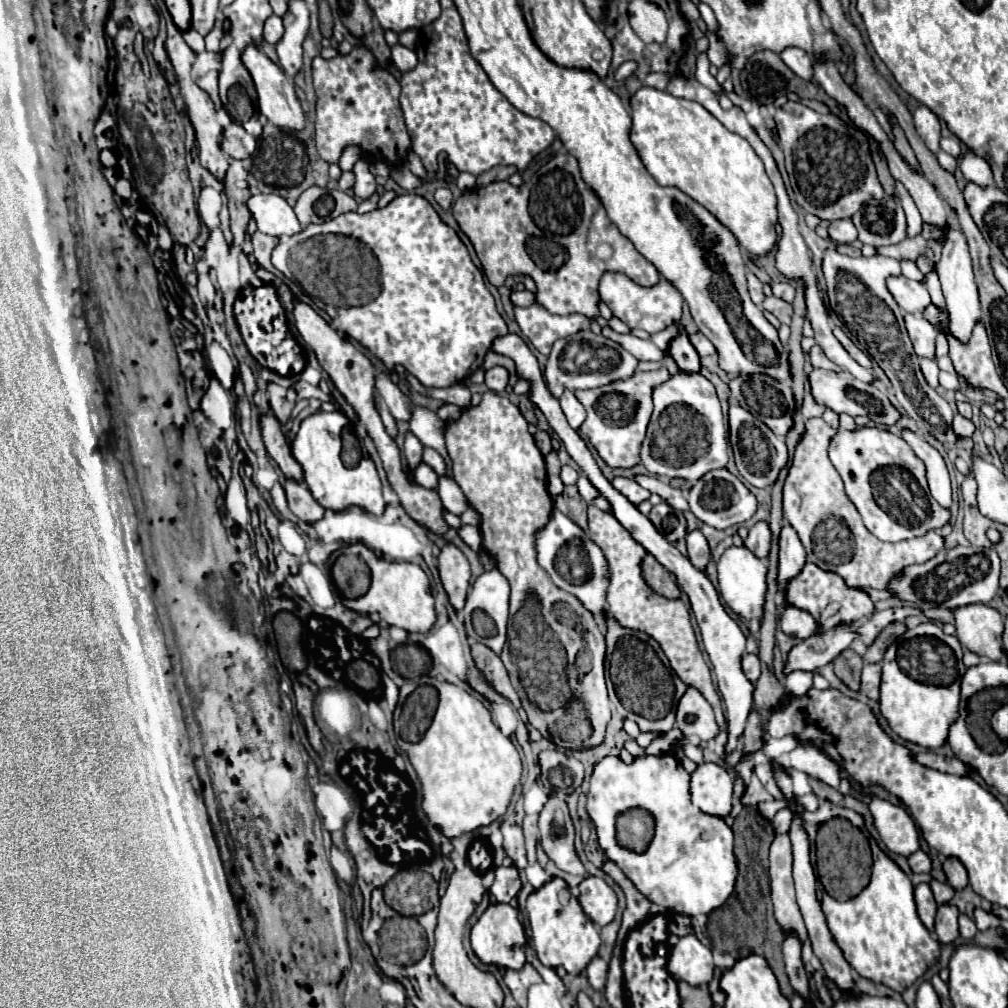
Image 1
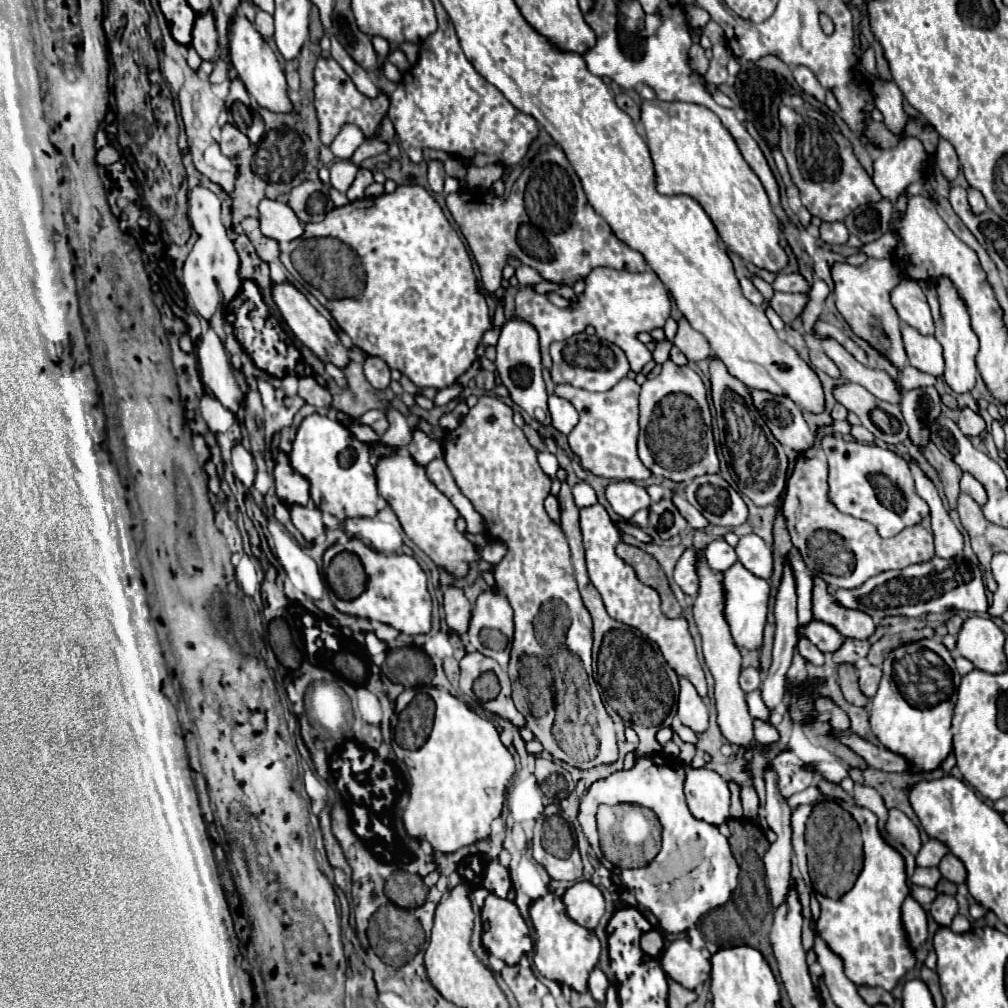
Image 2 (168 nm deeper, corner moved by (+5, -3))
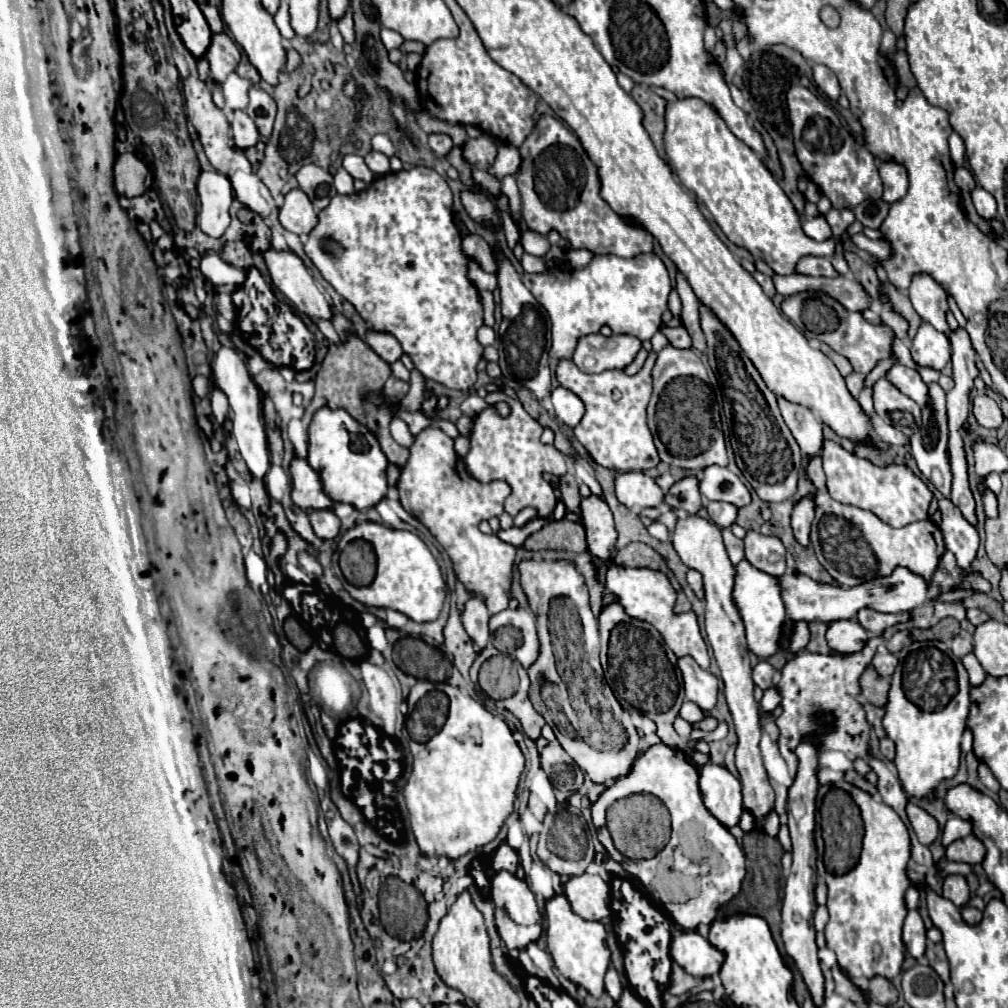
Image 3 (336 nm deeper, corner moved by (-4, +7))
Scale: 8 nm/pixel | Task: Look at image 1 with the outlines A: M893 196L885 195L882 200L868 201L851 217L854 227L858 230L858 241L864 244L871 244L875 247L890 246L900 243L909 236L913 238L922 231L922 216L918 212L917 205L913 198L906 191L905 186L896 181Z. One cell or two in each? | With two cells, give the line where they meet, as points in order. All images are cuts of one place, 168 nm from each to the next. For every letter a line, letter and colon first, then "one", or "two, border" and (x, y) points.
A: two, border (895, 193), (900, 200), (906, 222), (906, 233), (908, 235)

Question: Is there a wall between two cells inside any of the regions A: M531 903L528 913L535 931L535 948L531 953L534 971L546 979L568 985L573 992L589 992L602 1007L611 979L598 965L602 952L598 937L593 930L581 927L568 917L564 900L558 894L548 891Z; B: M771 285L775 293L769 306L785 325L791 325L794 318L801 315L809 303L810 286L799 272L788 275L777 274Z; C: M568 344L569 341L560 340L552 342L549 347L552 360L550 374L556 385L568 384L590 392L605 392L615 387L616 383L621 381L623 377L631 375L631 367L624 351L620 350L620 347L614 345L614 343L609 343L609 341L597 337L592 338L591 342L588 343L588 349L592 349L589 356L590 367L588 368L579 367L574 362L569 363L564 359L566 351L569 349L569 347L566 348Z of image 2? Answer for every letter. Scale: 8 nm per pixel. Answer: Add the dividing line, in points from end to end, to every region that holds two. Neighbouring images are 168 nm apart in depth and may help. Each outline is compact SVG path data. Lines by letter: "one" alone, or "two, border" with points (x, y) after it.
A: two, border (598, 965), (588, 974), (586, 981), (587, 991)
B: two, border (775, 292), (791, 292), (807, 293)
C: one

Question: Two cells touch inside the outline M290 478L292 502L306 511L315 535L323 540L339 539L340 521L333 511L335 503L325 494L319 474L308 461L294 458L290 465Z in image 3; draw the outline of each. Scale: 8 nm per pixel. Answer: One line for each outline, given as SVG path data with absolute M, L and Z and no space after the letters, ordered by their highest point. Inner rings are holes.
M294 458L290 465L292 487L290 497L295 506L301 510L333 510L335 503L325 494L321 477L314 471L309 462Z
M306 510L315 535L323 540L339 539L340 521L333 510Z

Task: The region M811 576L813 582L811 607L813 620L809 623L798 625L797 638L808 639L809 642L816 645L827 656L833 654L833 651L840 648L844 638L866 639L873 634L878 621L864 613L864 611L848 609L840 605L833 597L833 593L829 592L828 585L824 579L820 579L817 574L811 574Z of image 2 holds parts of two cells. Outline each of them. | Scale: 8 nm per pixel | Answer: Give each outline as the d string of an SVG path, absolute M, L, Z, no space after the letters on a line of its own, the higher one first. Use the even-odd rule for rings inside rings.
M817 574L811 576L813 620L835 627L836 631L845 638L866 639L873 634L878 621L864 611L848 609L840 605L833 597L833 593L829 592L824 579L820 579Z
M812 620L809 623L798 625L797 638L808 639L809 642L816 645L827 656L840 648L845 637L840 635L835 627Z

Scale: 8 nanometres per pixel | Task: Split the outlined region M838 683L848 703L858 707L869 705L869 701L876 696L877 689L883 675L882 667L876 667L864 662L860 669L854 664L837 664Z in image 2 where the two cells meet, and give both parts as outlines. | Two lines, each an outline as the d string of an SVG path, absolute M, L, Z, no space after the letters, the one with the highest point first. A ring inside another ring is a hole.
M864 662L860 669L857 669L859 689L865 695L868 701L873 700L876 696L877 689L880 684L882 667L876 667L869 662Z
M837 664L837 671L839 679L837 682L846 701L858 707L868 706L869 701L865 695L862 694L861 689L859 689L858 674L854 664Z

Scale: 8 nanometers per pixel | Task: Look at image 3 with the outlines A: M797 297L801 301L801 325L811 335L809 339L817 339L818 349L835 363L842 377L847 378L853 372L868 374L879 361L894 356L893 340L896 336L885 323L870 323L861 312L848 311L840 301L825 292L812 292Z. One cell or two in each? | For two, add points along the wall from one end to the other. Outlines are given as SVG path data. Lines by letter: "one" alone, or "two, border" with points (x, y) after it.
A: two, border (818, 343), (820, 341), (824, 342), (841, 354), (854, 371)

